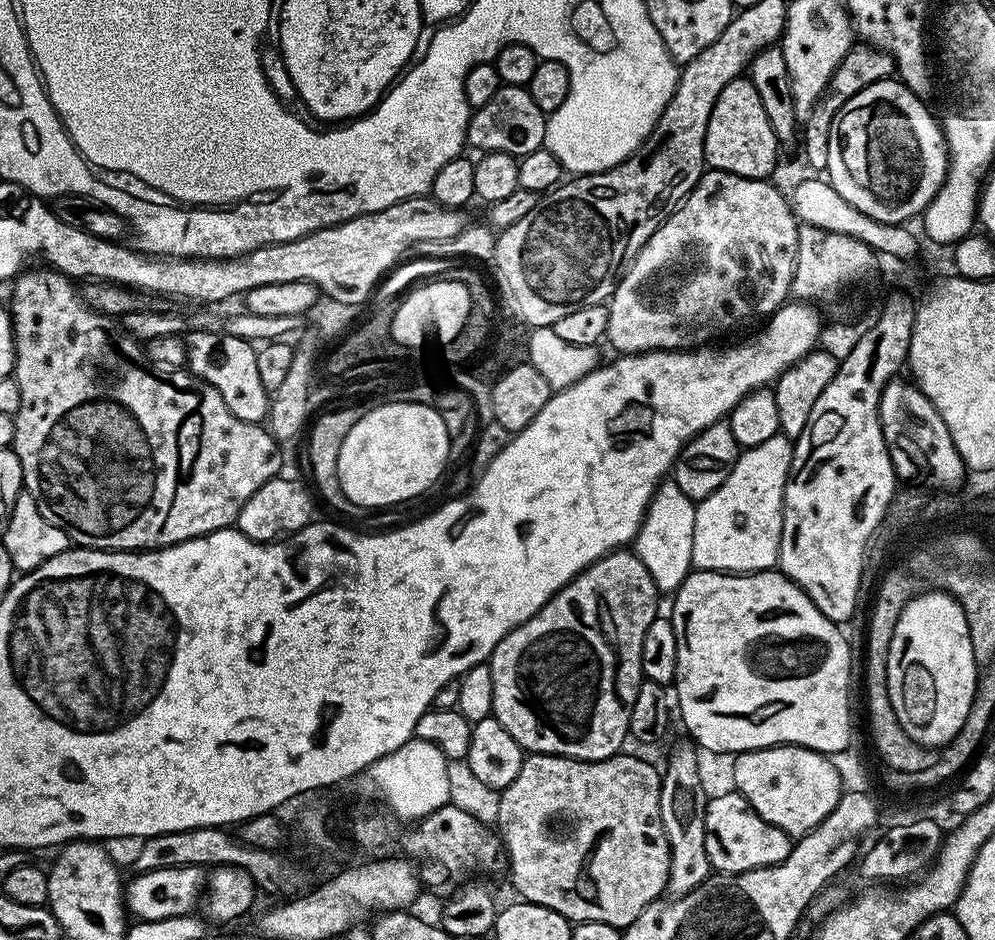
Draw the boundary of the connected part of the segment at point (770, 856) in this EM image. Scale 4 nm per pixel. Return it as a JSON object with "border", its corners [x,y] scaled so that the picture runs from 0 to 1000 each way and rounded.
{"border":[[[738,841],[724,849],[712,852],[708,863],[708,882],[710,883],[710,909],[721,929],[749,928],[778,921],[794,909],[798,894],[782,879],[774,879],[750,849]]]}

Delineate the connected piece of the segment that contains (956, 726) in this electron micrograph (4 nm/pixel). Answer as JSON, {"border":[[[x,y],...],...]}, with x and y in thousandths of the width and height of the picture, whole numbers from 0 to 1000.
{"border":[[[949,628],[944,629],[926,629],[914,638],[898,666],[892,693],[892,737],[899,769],[911,777],[918,793],[926,791],[929,796],[941,798],[948,797],[967,777],[981,741],[983,727],[983,700],[975,683],[969,647],[961,639],[960,634]]]}

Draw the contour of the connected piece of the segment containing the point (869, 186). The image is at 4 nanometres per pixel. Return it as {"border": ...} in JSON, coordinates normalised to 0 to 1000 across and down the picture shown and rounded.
{"border":[[[904,84],[883,85],[870,96],[858,100],[840,122],[834,143],[834,164],[830,190],[853,216],[866,228],[884,237],[906,238],[916,230],[924,231],[943,206],[953,184],[953,160],[946,133],[933,120],[930,107],[920,102]]]}

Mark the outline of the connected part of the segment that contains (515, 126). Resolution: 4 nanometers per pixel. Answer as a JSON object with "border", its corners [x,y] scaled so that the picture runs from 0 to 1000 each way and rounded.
{"border":[[[506,90],[488,113],[477,116],[470,124],[469,156],[479,157],[479,163],[508,162],[520,168],[548,156],[547,144],[551,133],[549,120],[541,117],[530,93]]]}

